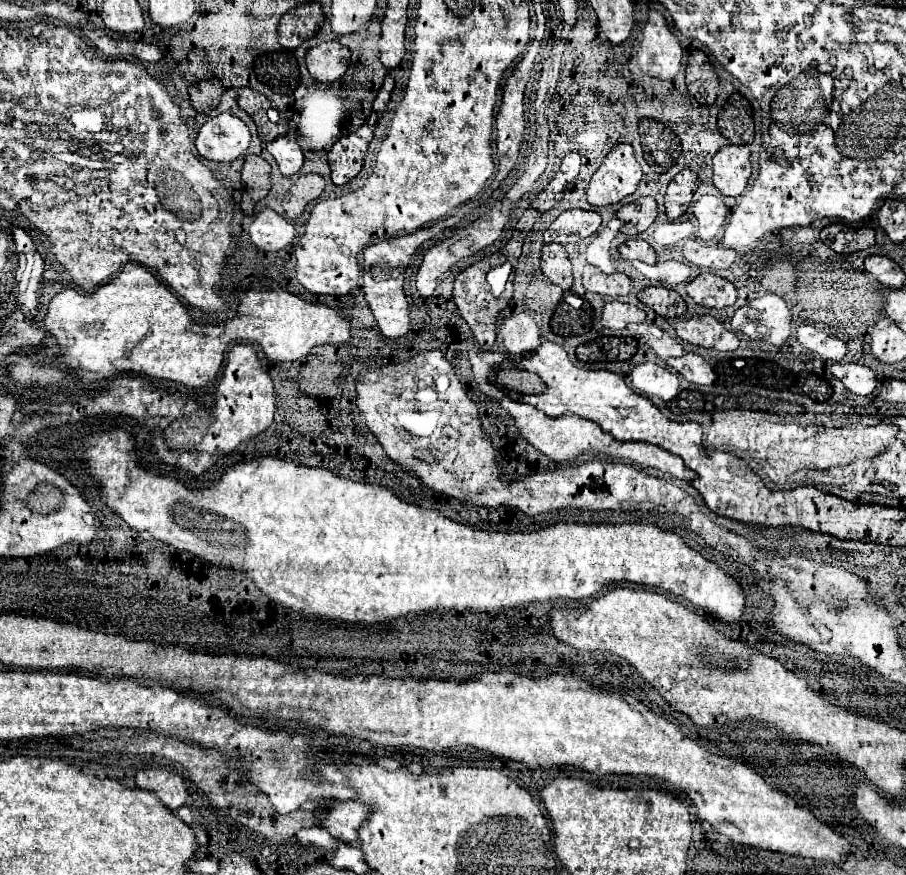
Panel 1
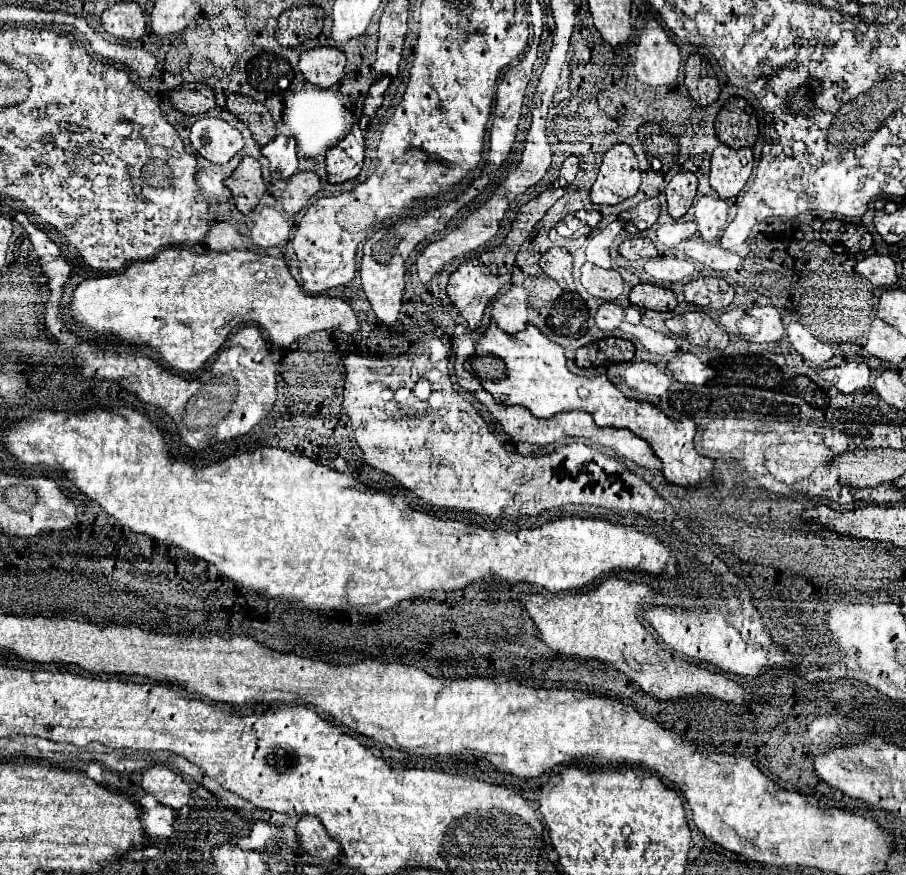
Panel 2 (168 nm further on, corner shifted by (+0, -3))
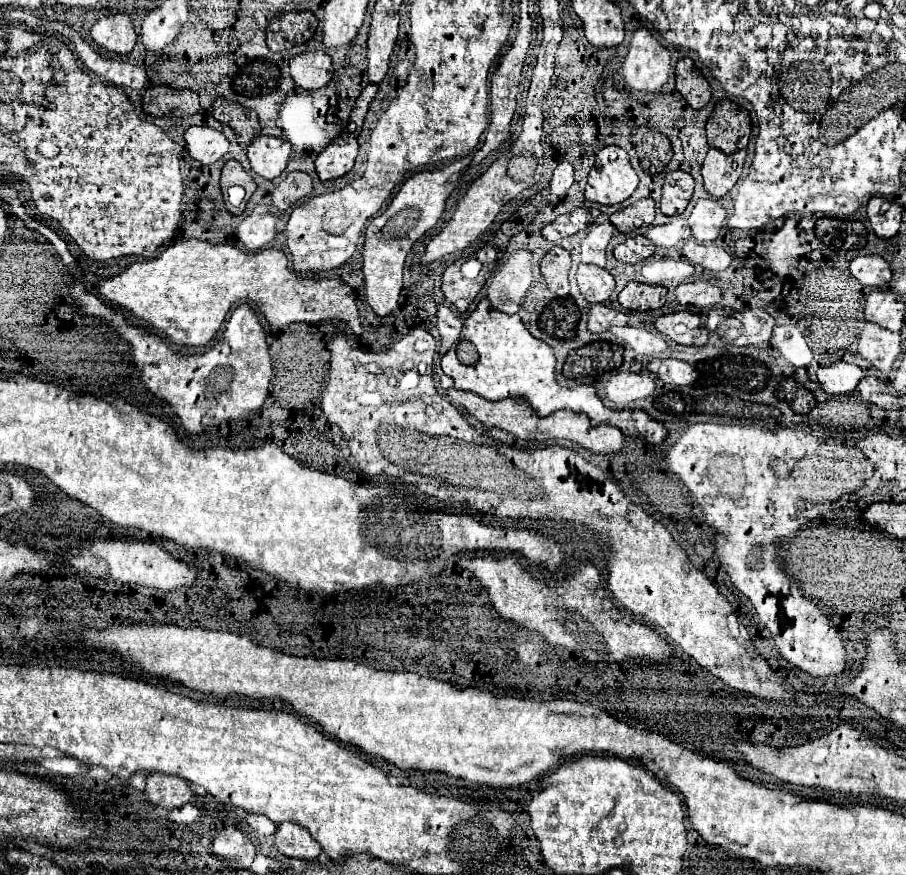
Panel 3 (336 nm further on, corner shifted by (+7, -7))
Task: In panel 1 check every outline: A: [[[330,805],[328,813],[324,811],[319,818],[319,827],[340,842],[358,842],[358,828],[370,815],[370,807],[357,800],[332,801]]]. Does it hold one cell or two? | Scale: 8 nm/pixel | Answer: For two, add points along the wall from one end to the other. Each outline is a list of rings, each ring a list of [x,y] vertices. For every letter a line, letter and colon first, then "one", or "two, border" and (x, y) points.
A: one

